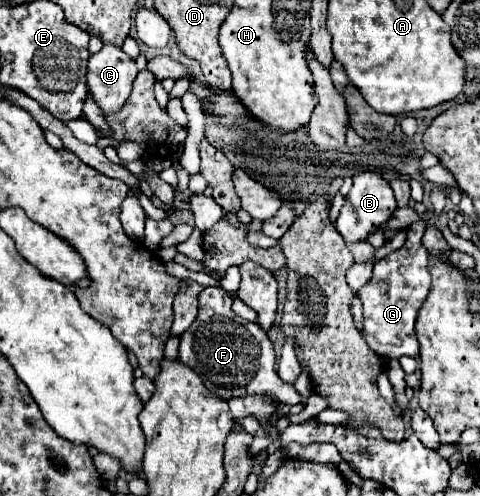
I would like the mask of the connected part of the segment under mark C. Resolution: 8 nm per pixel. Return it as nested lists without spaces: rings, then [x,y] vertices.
[[[103,44],[103,48],[89,58],[87,88],[103,114],[113,114],[123,106],[131,94],[137,72],[135,60],[113,44]]]

